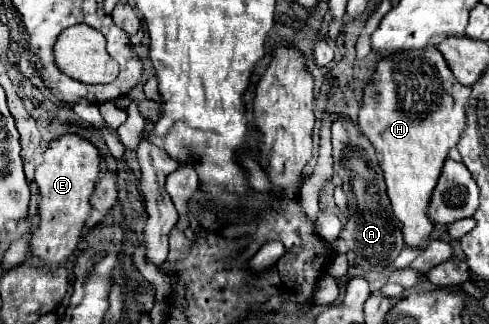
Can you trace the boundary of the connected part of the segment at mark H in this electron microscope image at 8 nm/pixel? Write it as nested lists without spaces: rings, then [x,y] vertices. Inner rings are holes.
[[[437,47],[399,51],[393,59],[377,63],[373,87],[363,83],[359,127],[375,147],[383,169],[387,195],[395,217],[403,223],[403,239],[409,247],[425,247],[433,223],[427,215],[431,193],[441,175],[447,151],[457,145],[465,129],[465,109],[471,87],[461,85]]]

